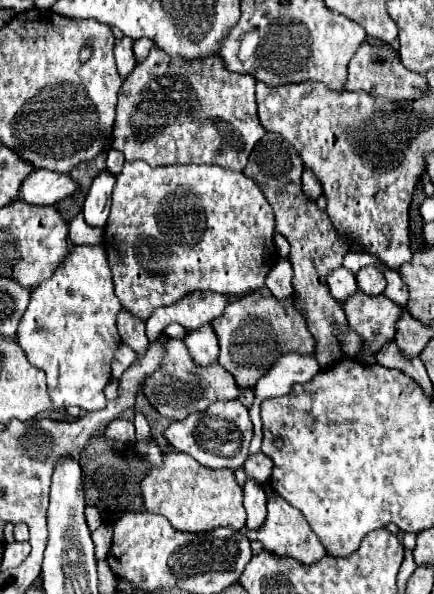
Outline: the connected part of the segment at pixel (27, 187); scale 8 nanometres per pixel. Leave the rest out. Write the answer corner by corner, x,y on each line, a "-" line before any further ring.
36,169
28,175
18,191
18,199
28,205
54,205
76,191
76,183
66,173

